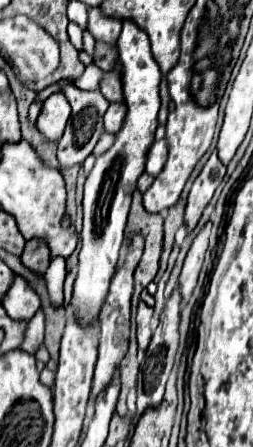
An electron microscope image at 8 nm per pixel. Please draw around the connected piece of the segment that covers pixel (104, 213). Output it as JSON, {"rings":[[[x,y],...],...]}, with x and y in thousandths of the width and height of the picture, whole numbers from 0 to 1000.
{"rings":[[[490,40],[482,76],[466,85],[474,134],[490,139],[482,192],[490,219],[506,237],[498,268],[482,291],[458,300],[443,331],[427,331],[372,367],[364,385],[332,412],[332,506],[324,506],[324,555],[308,573],[308,617],[292,631],[292,662],[277,689],[316,720],[324,734],[364,734],[387,720],[411,667],[427,662],[435,626],[458,613],[466,564],[490,537],[490,506],[506,483],[506,461],[522,443],[522,425],[538,421],[545,394],[569,385],[585,327],[609,318],[609,291],[625,282],[625,246],[632,246],[632,179],[640,161],[625,139],[601,125],[585,76],[514,40]]]}

